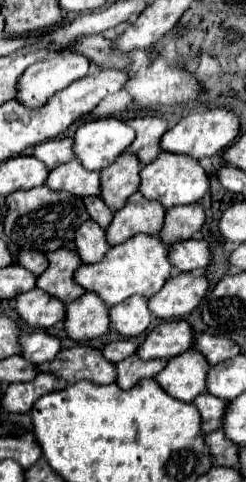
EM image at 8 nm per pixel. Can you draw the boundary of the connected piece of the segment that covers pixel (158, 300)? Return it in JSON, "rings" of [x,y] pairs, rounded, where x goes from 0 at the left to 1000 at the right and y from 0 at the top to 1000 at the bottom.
{"rings":[[[720,566],[671,583],[663,600],[606,616],[606,645],[638,662],[728,662],[768,654],[833,616],[841,579],[785,566]]]}

